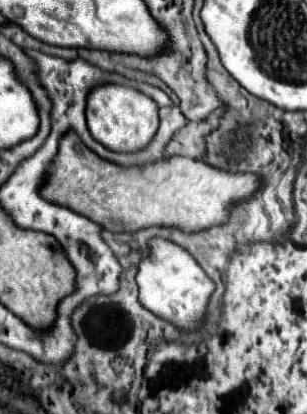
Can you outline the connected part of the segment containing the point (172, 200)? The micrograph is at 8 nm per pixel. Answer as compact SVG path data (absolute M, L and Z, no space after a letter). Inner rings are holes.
M67 130L59 138L59 152L45 172L41 196L111 232L135 232L155 224L195 232L227 222L227 208L249 198L257 186L259 178L253 174L229 174L183 156L171 156L143 166L119 166L99 158L73 130Z

